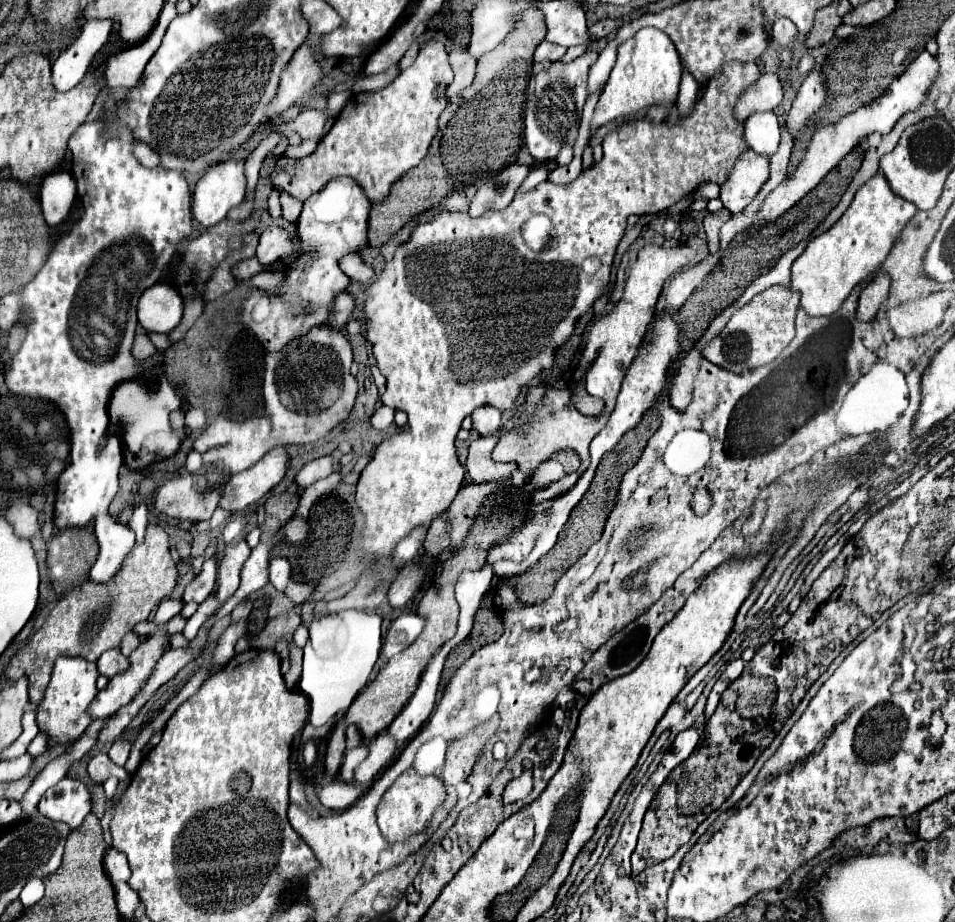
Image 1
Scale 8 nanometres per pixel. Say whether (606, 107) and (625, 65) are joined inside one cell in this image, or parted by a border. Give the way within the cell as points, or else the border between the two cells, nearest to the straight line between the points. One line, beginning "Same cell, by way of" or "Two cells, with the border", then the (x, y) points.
Same cell, by way of (614, 85)

